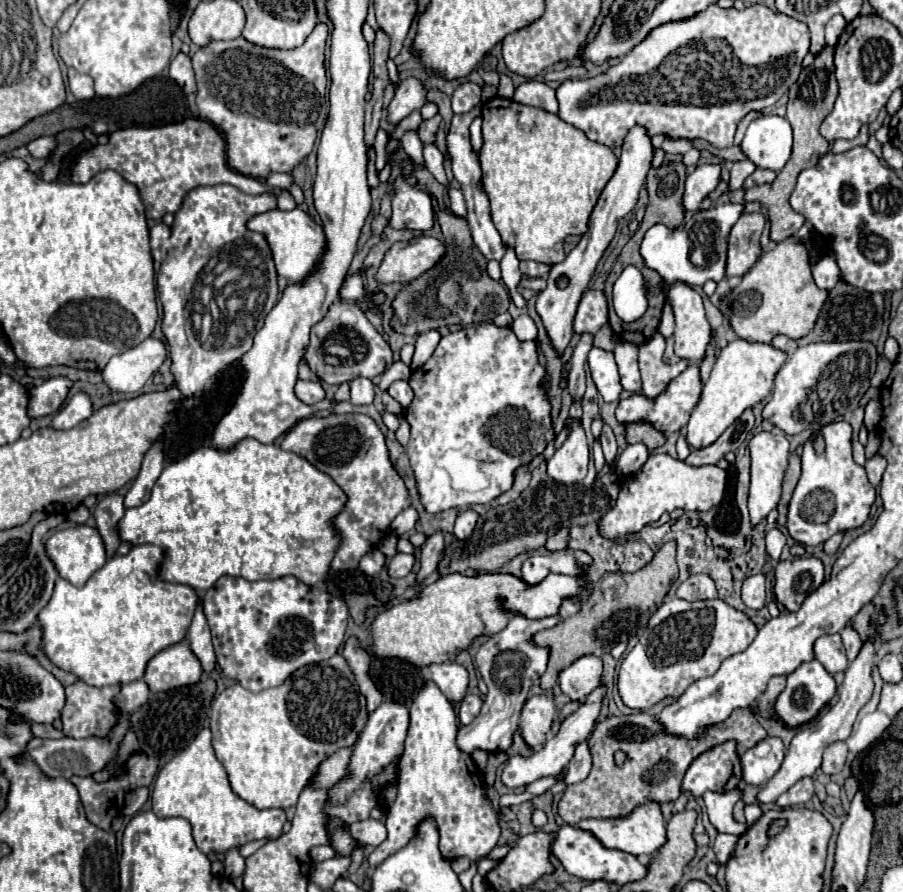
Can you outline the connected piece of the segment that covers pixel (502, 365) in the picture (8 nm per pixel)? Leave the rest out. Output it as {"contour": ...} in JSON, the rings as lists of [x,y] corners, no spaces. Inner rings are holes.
{"contour":[[[490,322],[480,324],[480,326],[470,326],[470,328],[460,330],[460,332],[452,332],[448,336],[444,336],[440,340],[436,352],[432,354],[432,358],[422,368],[412,372],[410,386],[414,390],[414,400],[404,412],[404,418],[410,424],[410,442],[408,442],[406,452],[408,452],[408,458],[410,458],[410,468],[412,468],[414,478],[416,478],[416,488],[418,488],[418,494],[420,494],[420,502],[422,502],[426,512],[436,514],[436,512],[442,512],[442,510],[448,510],[448,508],[464,508],[464,506],[486,504],[486,502],[494,500],[496,496],[500,496],[502,492],[512,488],[514,470],[522,465],[528,465],[532,458],[536,458],[544,452],[546,444],[554,438],[552,422],[550,422],[550,404],[546,400],[544,388],[540,388],[540,382],[544,380],[544,374],[546,374],[546,370],[538,362],[536,342],[520,342],[510,328],[498,328]]]}

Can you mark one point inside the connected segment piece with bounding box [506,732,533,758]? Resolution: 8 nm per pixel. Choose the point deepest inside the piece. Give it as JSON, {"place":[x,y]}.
{"place":[519,746]}

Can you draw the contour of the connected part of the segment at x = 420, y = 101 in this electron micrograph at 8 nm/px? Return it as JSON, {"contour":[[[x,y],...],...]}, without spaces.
{"contour":[[[406,78],[400,84],[400,88],[396,90],[396,94],[388,106],[388,122],[392,126],[396,126],[412,110],[420,110],[424,106],[424,102],[426,102],[424,86],[414,78]]]}

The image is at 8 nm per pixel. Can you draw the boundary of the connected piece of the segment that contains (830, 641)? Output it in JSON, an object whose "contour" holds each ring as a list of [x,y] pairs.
{"contour":[[[828,634],[828,636],[820,636],[814,644],[814,654],[816,660],[830,672],[844,672],[848,666],[846,660],[846,652],[844,652],[844,644],[840,640],[840,634]]]}

